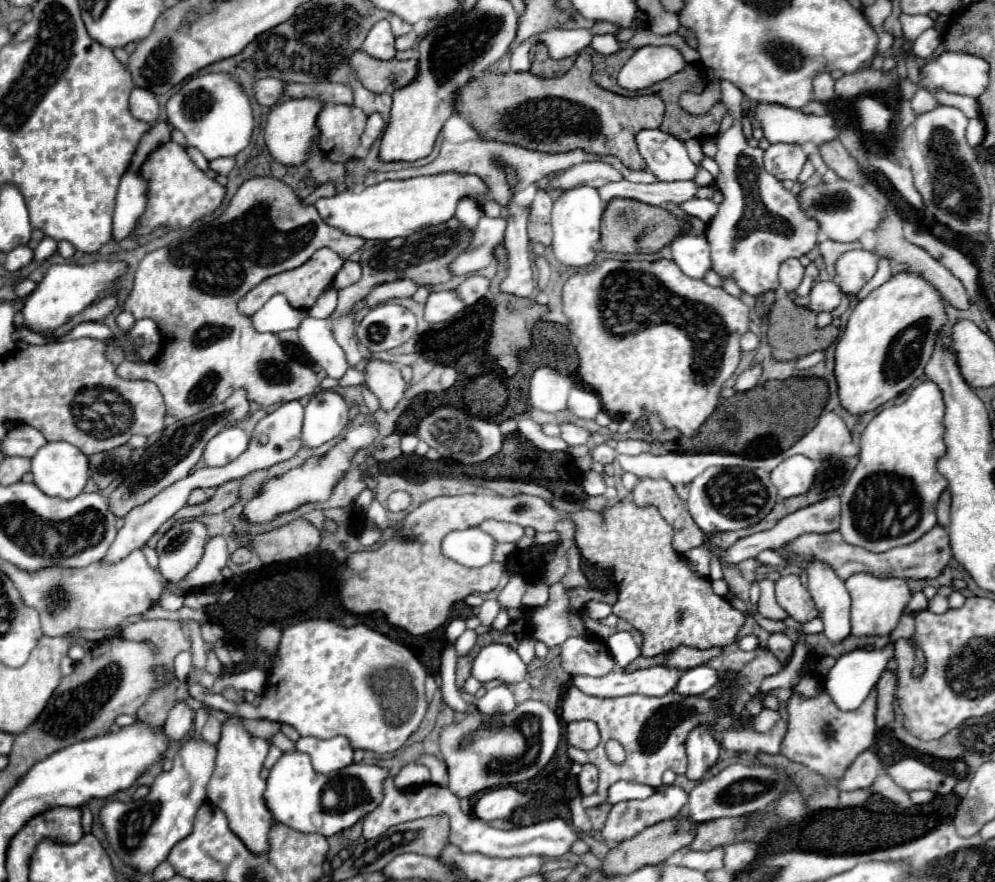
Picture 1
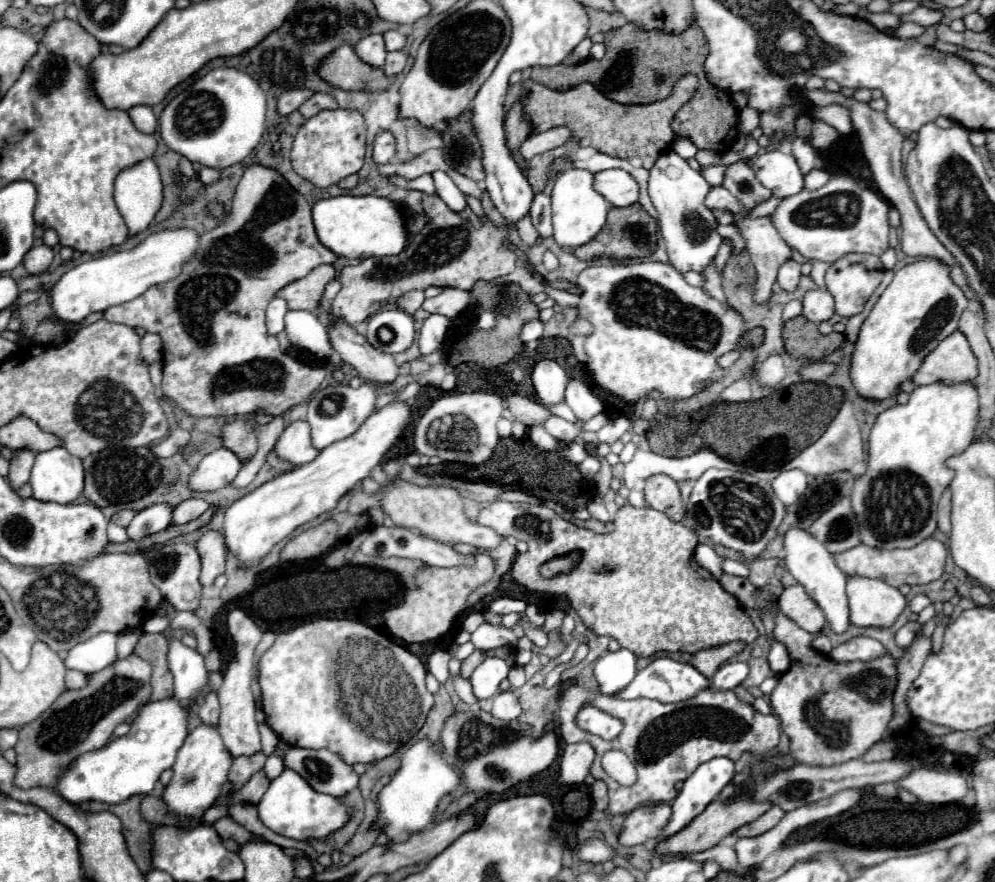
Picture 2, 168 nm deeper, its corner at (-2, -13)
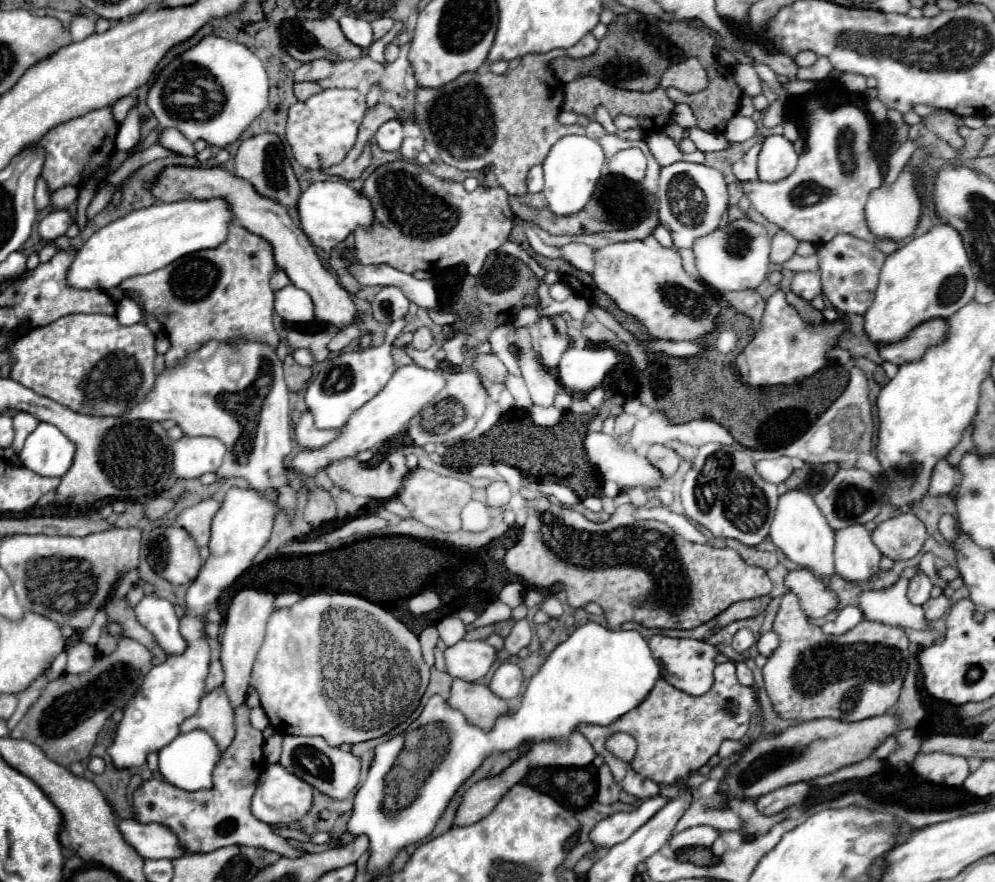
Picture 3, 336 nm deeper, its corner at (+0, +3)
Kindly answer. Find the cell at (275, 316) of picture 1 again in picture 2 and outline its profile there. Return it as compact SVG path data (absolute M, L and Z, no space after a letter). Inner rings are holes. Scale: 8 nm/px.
M273 298L271 304L267 306L267 330L269 330L269 334L283 332L285 314L287 314L287 302L283 298Z

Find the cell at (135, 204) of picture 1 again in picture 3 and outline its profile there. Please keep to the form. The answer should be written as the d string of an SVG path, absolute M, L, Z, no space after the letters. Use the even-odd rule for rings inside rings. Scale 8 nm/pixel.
M133 108L133 112L129 112L129 116L127 116L127 118L121 122L121 126L119 126L115 150L127 152L129 156L133 156L133 154L137 152L139 144L141 144L141 134L139 134L139 112L137 112L137 108Z

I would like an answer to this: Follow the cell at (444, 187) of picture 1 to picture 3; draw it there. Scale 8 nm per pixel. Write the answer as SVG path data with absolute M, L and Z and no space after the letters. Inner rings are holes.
M327 180L327 182L313 182L297 202L297 214L301 222L301 230L311 238L311 242L323 250L335 248L339 242L345 242L349 234L353 234L359 226L371 230L375 226L375 210L371 200L363 196L359 190L351 188L343 180Z

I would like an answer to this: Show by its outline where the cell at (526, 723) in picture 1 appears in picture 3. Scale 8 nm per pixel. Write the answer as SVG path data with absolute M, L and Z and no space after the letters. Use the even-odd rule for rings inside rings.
M453 680L447 704L459 710L469 724L489 732L497 718L509 712L505 700L493 696L493 692L483 684L469 684L465 680Z

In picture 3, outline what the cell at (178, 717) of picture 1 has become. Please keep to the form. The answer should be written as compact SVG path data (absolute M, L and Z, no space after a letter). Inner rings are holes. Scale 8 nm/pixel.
M143 596L135 606L137 620L153 632L157 644L165 650L167 656L179 656L187 650L187 642L179 632L179 618L169 600L159 596Z

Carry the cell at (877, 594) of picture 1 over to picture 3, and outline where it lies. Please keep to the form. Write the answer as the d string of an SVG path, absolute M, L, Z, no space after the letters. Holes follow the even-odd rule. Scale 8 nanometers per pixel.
M865 526L835 532L835 570L851 584L863 584L877 578L881 570L881 552L877 552L869 536L871 532L867 532Z

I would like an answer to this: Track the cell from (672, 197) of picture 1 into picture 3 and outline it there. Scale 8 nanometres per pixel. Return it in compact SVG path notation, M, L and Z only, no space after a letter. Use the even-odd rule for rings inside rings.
M811 98L805 106L807 110L807 148L805 154L799 158L797 170L779 182L735 182L743 194L749 198L751 206L763 214L769 222L777 224L779 228L783 228L785 232L789 232L791 236L795 236L797 240L807 240L813 244L827 244L829 240L833 240L833 236L837 234L853 234L857 238L869 240L869 242L877 242L877 236L869 230L867 226L867 218L865 218L865 204L867 198L873 190L881 188L883 184L883 174L879 170L879 164L871 152L871 122L867 118L867 114L863 110L859 110L853 104L841 104L837 108L827 106L821 102L821 98ZM841 140L849 142L849 148L853 148L853 164L855 170L851 174L847 174L843 170L843 162L839 158L841 154Z

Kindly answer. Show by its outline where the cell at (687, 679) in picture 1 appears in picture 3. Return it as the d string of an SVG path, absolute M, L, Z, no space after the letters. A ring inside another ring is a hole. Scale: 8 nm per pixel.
M739 630L739 632L735 634L735 638L733 638L733 648L735 648L739 654L747 652L753 644L755 644L755 638L753 638L753 634L751 634L749 630Z

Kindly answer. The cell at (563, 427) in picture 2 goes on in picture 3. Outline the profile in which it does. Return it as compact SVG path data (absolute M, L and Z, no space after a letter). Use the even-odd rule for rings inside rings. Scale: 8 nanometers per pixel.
M519 328L519 342L515 344L519 348L519 368L523 374L523 380L527 384L527 390L531 394L533 404L537 406L553 406L553 400L559 390L557 378L545 370L539 364L539 354L535 352L531 338L529 338L529 328Z

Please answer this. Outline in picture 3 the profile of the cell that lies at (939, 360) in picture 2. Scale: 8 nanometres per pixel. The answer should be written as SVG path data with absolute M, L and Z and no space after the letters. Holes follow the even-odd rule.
M935 318L935 320L921 324L921 328L915 328L909 338L905 338L897 344L879 346L879 354L883 360L893 362L897 366L903 366L909 362L919 362L923 358L925 350L945 342L947 334L949 334L949 324L945 320Z

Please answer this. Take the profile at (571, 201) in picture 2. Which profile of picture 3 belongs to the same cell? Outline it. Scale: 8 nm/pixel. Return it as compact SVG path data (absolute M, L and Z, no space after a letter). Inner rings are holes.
M563 136L547 154L543 162L545 172L545 200L555 216L575 216L591 200L599 178L603 176L605 156L597 140L587 136Z

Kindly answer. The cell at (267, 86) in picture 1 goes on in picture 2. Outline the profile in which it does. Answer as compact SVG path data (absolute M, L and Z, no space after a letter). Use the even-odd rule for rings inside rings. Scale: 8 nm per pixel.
M295 88L295 90L289 90L289 92L285 92L283 96L279 96L279 100L277 100L277 110L279 110L279 114L281 116L287 116L287 114L291 114L293 110L297 110L305 100L309 100L311 96L313 96L315 92L311 92L309 88Z

